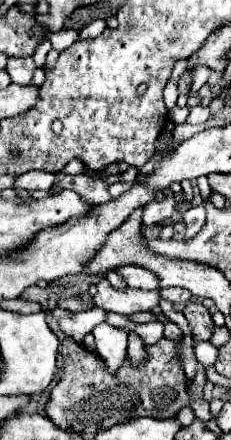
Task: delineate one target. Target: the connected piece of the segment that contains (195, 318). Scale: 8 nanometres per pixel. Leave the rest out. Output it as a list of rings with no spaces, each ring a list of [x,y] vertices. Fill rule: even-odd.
[[[188,303],[184,307],[184,315],[190,323],[190,329],[192,329],[192,335],[194,339],[210,339],[212,337],[212,331],[214,331],[214,321],[208,313],[208,309],[200,303]]]

